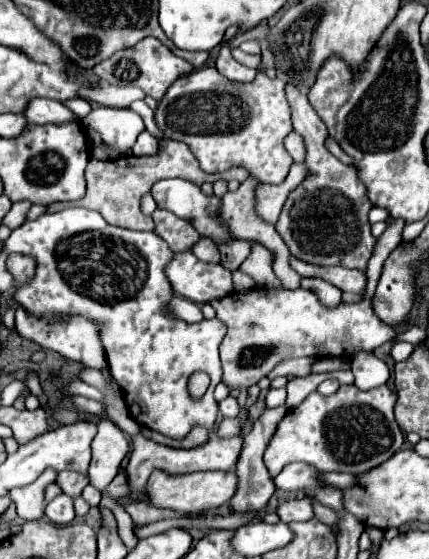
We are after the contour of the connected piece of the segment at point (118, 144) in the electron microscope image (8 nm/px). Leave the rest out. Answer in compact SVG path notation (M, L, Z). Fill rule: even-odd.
M96 107L84 119L86 129L94 129L102 135L104 143L112 143L120 153L132 149L138 135L144 131L144 123L132 109L116 107Z

